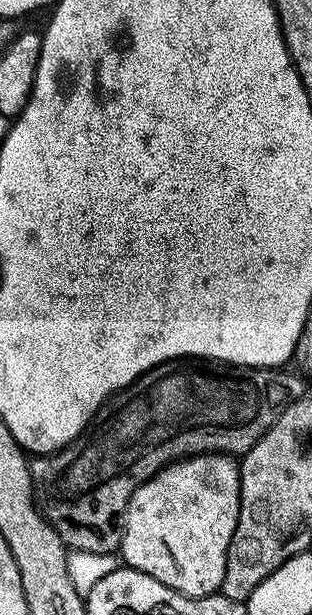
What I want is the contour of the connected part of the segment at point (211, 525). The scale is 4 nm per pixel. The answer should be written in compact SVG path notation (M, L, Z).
M199 453L190 455L180 461L175 461L171 465L160 469L158 473L151 479L147 479L147 483L143 483L135 491L135 495L131 495L131 499L125 508L123 524L121 526L121 548L119 557L128 568L138 569L147 575L151 575L151 579L159 579L159 583L163 583L167 587L171 587L175 591L179 591L188 597L211 597L220 590L223 583L223 575L227 567L227 551L231 547L231 535L235 535L235 523L239 519L239 491L241 490L241 470L238 462L232 456L224 453Z

